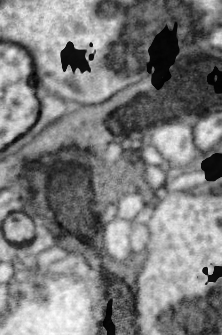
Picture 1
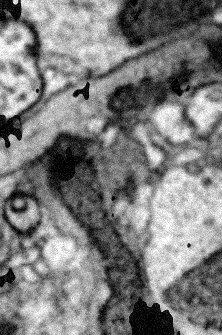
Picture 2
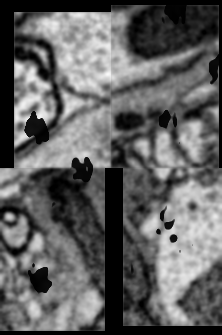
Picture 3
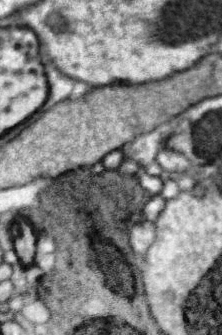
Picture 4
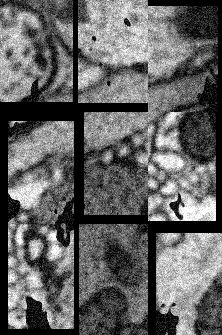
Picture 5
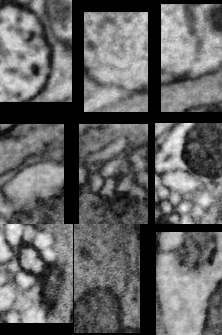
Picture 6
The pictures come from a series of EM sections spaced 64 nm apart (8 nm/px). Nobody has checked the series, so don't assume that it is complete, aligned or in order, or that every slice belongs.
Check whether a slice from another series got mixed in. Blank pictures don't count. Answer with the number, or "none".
none

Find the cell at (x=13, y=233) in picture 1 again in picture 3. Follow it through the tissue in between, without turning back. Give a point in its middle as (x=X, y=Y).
(x=15, y=237)

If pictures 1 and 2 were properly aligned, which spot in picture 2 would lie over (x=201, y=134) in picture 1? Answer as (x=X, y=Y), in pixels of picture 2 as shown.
(x=201, y=107)

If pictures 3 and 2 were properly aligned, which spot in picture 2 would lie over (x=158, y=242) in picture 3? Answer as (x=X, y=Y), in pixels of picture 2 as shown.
(x=149, y=236)

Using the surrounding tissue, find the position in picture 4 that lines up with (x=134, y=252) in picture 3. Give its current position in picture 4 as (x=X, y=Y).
(x=122, y=262)

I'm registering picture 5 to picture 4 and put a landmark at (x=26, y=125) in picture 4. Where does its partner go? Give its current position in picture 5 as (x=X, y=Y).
(x=38, y=127)

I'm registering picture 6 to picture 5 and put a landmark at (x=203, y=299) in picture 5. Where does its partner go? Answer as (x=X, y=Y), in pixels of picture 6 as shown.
(x=204, y=301)

